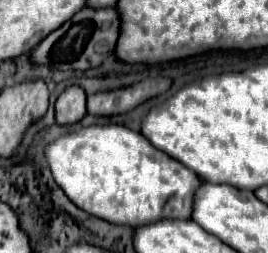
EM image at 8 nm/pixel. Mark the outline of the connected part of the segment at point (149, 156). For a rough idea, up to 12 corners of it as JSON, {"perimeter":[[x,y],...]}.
{"perimeter":[[123,125],[47,145],[79,209],[131,229],[191,219],[197,173]]}

